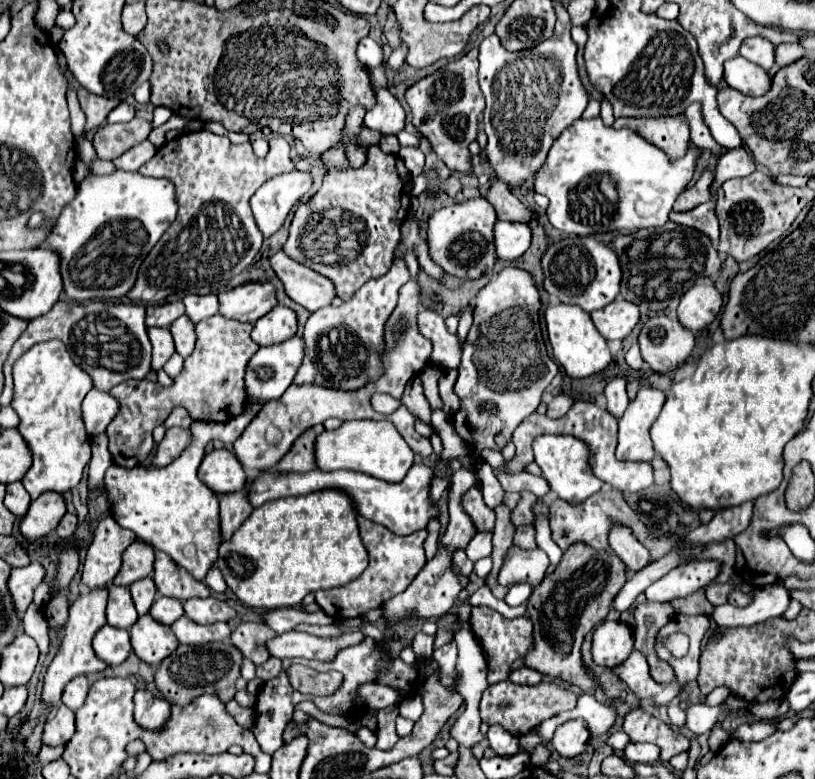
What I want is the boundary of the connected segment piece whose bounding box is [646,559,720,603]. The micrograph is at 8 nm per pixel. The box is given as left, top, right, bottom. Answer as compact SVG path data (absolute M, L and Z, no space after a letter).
M702 559L688 561L672 569L668 575L658 579L656 583L652 583L646 589L646 599L666 603L676 597L690 595L692 591L698 591L710 585L716 579L718 571L720 571L718 561L702 561Z

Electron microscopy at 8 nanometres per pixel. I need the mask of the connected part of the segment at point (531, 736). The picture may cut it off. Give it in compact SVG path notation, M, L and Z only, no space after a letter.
M532 731L532 733L528 733L528 735L524 735L524 737L520 737L520 745L526 749L528 754L532 753L534 747L540 743L543 745L549 745L550 742L538 737L534 731Z

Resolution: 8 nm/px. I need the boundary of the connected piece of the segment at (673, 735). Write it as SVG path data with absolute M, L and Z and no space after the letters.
M632 709L630 713L626 713L622 727L632 741L646 741L658 745L660 761L664 763L668 763L670 757L674 757L676 753L688 751L690 747L690 741L682 733L670 729L664 721L648 715L642 709Z

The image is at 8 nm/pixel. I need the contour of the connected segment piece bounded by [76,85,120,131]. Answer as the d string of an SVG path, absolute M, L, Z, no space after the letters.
M78 85L76 89L78 93L78 101L82 111L86 113L86 131L102 125L106 121L106 115L120 103L116 99L108 99L108 97L100 97L100 95L92 95L88 93L84 87Z

